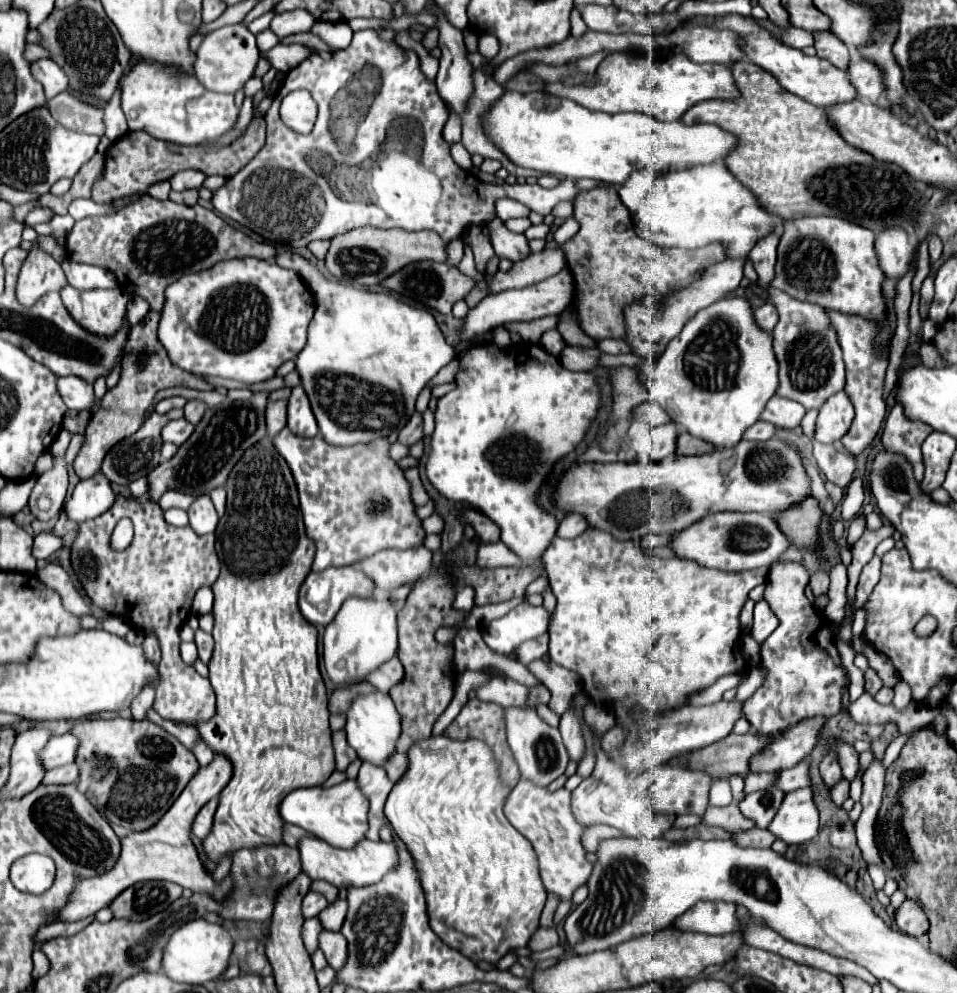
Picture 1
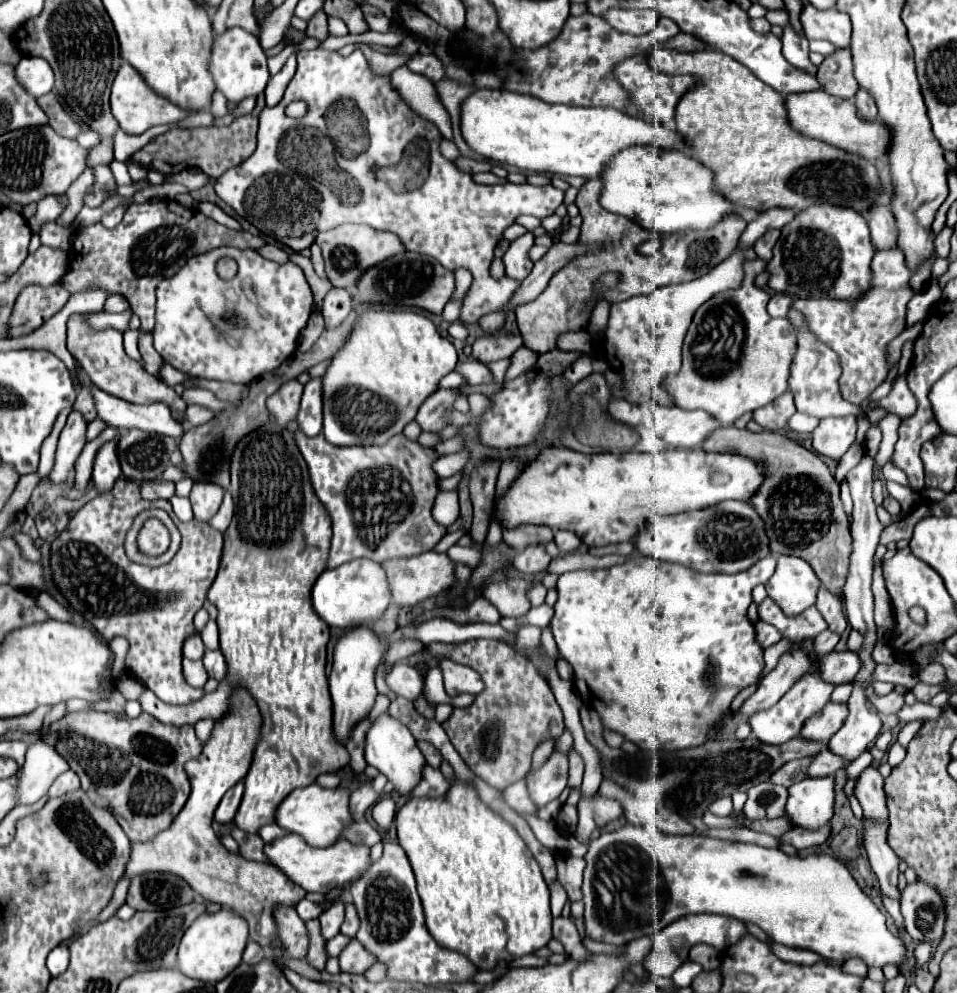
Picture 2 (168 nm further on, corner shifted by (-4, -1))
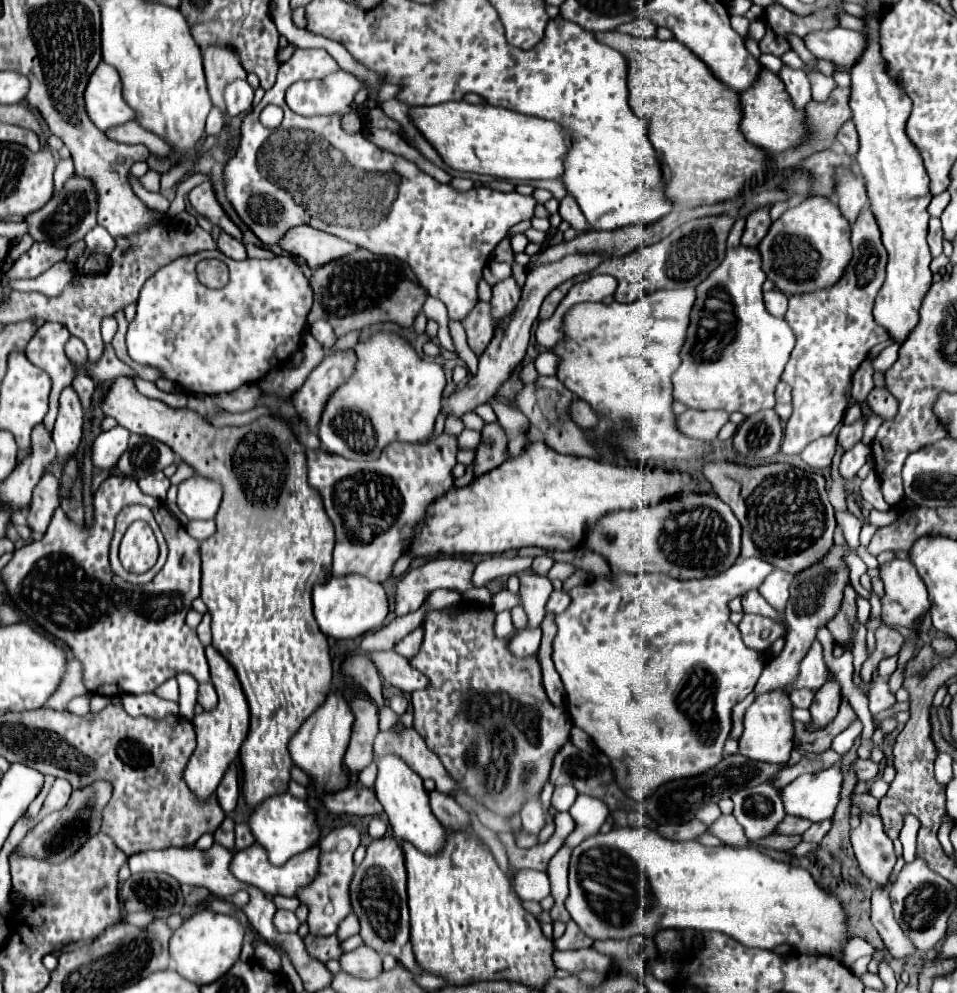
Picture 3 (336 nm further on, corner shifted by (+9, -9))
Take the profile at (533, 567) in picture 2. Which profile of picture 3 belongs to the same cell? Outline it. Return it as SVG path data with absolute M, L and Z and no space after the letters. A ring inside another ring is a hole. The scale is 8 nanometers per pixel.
M524 571L518 577L520 577L522 607L526 609L528 615L528 629L538 629L546 615L544 605L552 593L552 583L546 577L536 575L534 571Z

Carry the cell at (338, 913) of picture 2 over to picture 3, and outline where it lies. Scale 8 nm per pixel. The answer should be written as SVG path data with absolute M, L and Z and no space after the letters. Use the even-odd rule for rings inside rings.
M342 821L338 827L334 827L322 841L320 841L320 851L322 851L322 875L314 879L306 891L302 891L300 901L308 905L308 925L312 935L334 935L338 929L338 923L350 913L350 897L348 897L348 885L354 873L354 863L352 855L356 847L360 845L360 831L356 825L350 821Z

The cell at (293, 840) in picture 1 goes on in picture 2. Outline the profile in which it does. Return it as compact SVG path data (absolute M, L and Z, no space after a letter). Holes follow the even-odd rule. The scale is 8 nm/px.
M277 823L263 825L263 827L259 829L259 837L261 837L265 843L271 843L271 841L275 841L275 839L283 837L283 835L287 835L287 831L283 831L281 827L277 827Z

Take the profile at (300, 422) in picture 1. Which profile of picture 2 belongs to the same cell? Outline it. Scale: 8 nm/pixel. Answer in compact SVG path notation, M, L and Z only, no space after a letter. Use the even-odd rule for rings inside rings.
M315 377L305 385L301 409L297 413L297 423L307 437L321 433L321 429L323 429L323 385L321 385L321 377Z

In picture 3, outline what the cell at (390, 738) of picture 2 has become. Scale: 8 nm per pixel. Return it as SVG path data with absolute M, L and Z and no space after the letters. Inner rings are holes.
M394 753L380 755L376 759L376 767L378 767L378 777L374 783L374 791L376 791L380 805L384 807L384 813L388 815L388 821L390 821L394 835L398 839L410 841L422 853L428 853L428 855L438 853L442 849L446 831L438 823L438 819L434 819L434 815L430 811L428 793L422 787L422 779L410 769L410 765L402 757L398 757Z

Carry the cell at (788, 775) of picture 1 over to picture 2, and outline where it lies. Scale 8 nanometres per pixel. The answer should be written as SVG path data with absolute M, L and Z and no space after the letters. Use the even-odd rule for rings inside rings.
M823 749L813 757L813 763L809 765L809 777L833 775L839 769L845 769L849 763L851 763L849 759L839 759L839 755L831 753L829 749Z

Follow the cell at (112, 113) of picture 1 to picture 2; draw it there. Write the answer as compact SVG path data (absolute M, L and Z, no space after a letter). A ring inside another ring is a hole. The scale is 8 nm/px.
M87 127L75 137L75 141L81 145L81 147L85 147L85 149L89 149L89 147L93 147L93 145L97 145L99 143L99 135L95 133L95 131L89 131Z

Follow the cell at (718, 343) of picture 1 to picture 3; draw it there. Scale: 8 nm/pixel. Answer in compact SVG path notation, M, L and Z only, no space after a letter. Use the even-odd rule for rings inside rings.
M738 245L736 249L728 249L726 251L726 259L708 275L706 281L702 281L702 285L698 285L698 297L696 297L696 303L692 307L692 313L690 313L690 325L688 325L688 331L686 331L686 339L684 339L684 345L680 349L680 359L682 359L682 365L678 367L678 371L672 375L672 397L674 401L680 401L684 403L688 409L696 409L696 411L726 411L726 413L734 413L734 411L740 411L742 415L754 415L762 409L770 409L774 407L774 391L776 391L776 385L782 377L782 371L788 363L788 357L790 357L790 351L794 349L794 333L792 329L788 327L788 323L784 319L778 319L778 317L772 317L768 315L768 311L764 309L764 301L762 301L762 283L764 283L766 275L762 271L762 261L760 261L760 255L758 255L758 249L750 251L748 247L742 247Z

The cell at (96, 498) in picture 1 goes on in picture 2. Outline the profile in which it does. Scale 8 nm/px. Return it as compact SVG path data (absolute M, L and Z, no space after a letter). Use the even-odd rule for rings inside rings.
M111 439L111 443L103 443L103 447L99 449L99 455L95 457L93 483L99 489L99 493L109 491L121 475L119 459L115 455L115 443L117 443L117 439Z

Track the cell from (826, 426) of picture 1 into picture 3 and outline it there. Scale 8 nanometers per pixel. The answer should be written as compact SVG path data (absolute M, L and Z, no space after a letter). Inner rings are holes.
M826 435L826 437L820 437L812 443L808 443L804 447L804 451L800 453L800 457L812 469L826 469L826 467L830 467L834 453L836 453L836 437Z

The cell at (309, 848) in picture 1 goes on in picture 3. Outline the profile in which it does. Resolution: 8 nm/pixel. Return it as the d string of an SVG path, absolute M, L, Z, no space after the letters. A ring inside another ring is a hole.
M254 845L254 847L248 847L248 849L242 849L242 851L236 851L234 853L234 863L230 865L230 869L234 871L234 875L242 881L242 883L248 883L248 885L254 885L258 887L260 891L268 893L268 895L284 895L284 897L296 897L298 895L298 889L302 887L308 887L316 875L318 875L318 869L320 869L320 849L318 847L312 847L304 853L298 853L294 855L292 859L288 859L284 865L272 865L268 861L268 853L262 845Z

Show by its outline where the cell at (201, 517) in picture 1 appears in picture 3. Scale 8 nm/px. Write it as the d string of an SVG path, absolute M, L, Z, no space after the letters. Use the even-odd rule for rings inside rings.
M194 475L178 485L178 507L188 519L214 519L220 507L222 489L218 483Z

